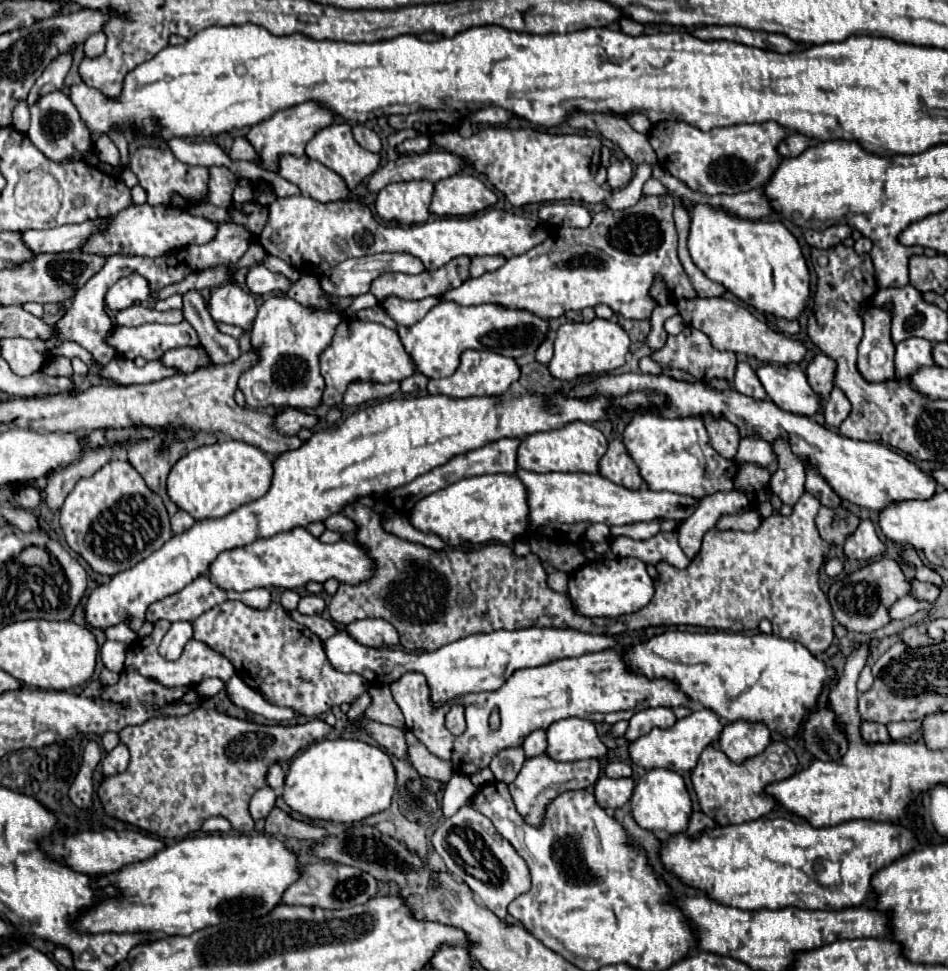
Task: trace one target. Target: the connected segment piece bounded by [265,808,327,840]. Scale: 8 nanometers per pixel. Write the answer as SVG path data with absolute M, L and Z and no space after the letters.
M273 808L273 812L267 816L265 832L273 834L273 836L281 832L283 836L293 836L293 838L299 838L299 840L323 840L327 836L325 828L295 820L279 808Z

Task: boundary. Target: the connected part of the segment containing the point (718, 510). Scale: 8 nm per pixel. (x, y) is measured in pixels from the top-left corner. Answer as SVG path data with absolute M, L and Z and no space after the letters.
M761 488L755 492L729 490L729 492L717 492L717 494L705 496L699 502L697 510L687 520L683 520L683 524L677 530L679 532L679 546L683 548L685 556L693 558L699 552L703 534L707 530L711 530L721 516L747 512L751 506L755 506L763 500L771 500L771 496L773 494L769 488Z

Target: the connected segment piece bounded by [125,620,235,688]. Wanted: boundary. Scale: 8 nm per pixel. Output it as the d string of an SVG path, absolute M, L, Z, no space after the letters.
M157 620L153 624L153 632L149 636L135 640L127 650L125 670L135 670L135 672L139 672L143 676L151 676L151 680L159 680L159 684L163 684L165 688L177 688L177 686L187 686L187 684L195 686L205 678L221 678L223 682L227 682L235 674L235 670L233 670L233 666L231 666L231 662L227 658L223 658L221 654L217 654L215 650L207 648L203 642L197 642L197 640L189 640L185 644L183 654L181 654L179 660L169 662L169 660L161 658L157 648L159 648L159 642L161 642L165 632L167 632L167 622Z

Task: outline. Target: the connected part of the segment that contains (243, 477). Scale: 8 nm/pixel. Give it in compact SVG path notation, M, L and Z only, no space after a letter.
M225 438L211 446L199 446L179 458L167 478L167 492L171 500L195 520L223 518L243 504L261 498L273 478L273 464L261 448L243 440Z

